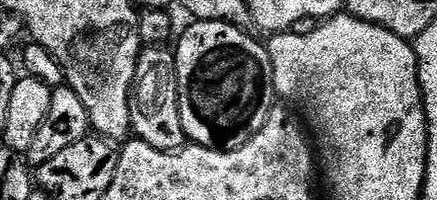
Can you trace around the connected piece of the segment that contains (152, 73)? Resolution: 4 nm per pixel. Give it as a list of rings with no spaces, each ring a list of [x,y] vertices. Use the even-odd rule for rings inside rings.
[[[147,47],[139,54],[139,70],[135,76],[131,99],[131,128],[140,141],[157,147],[157,151],[176,153],[189,142],[181,123],[181,86],[175,70],[175,54],[167,47]]]

